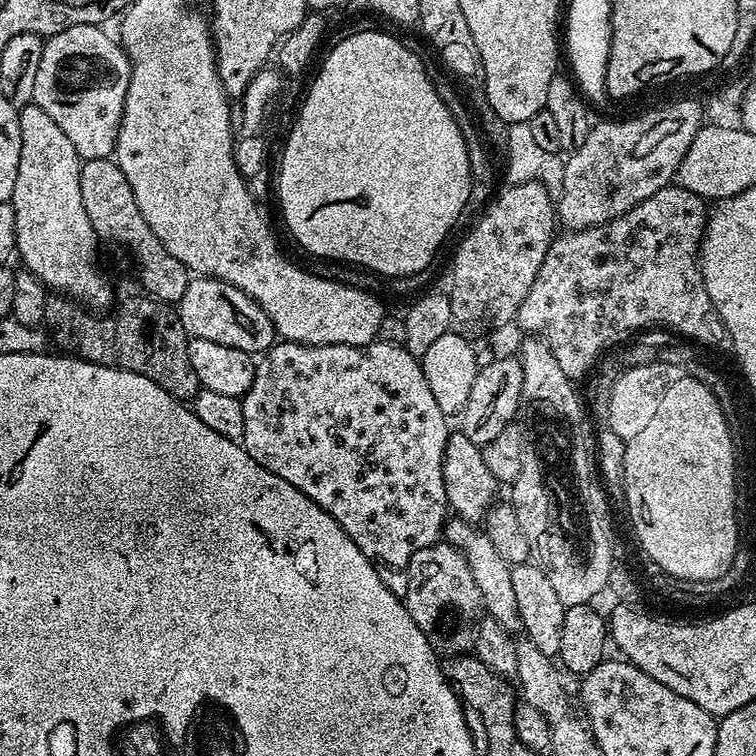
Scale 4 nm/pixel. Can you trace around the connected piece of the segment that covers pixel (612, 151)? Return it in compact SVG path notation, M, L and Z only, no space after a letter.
M642 119L636 124L600 122L600 132L590 130L592 140L564 160L564 181L558 196L558 220L565 229L589 228L621 216L650 194L669 187L679 166L652 166L642 160Z

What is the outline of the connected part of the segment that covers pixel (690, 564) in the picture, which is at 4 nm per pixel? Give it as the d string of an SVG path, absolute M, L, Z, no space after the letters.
M689 378L686 382L675 384L668 391L664 402L660 406L658 414L647 423L644 430L639 433L639 437L624 449L624 499L628 512L632 515L632 528L636 531L636 536L640 539L639 546L644 555L648 556L661 568L669 568L670 574L678 579L684 580L708 580L716 579L720 575L726 574L731 563L734 562L737 541L737 524L735 518L735 506L732 500L732 470L734 469L735 454L732 449L731 430L728 420L724 416L715 391L711 387L707 388L704 380L693 380Z

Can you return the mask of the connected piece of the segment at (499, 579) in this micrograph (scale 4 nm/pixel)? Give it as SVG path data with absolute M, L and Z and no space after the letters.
M448 518L444 522L443 539L450 546L454 546L466 558L466 562L470 562L470 574L474 574L474 582L478 585L480 591L480 603L483 611L489 617L496 619L501 626L511 634L523 633L522 614L518 614L518 601L514 595L514 582L510 582L510 574L512 573L512 565L506 562L506 558L502 558L502 554L498 554L498 549L494 546L494 542L490 542L487 532L481 530L473 521L461 520L459 518Z

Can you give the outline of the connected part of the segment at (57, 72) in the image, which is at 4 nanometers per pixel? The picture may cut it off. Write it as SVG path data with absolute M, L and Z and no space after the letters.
M79 24L47 37L42 62L38 62L38 75L34 78L32 103L58 122L84 160L111 157L115 153L132 77L128 53L104 30L94 24Z

